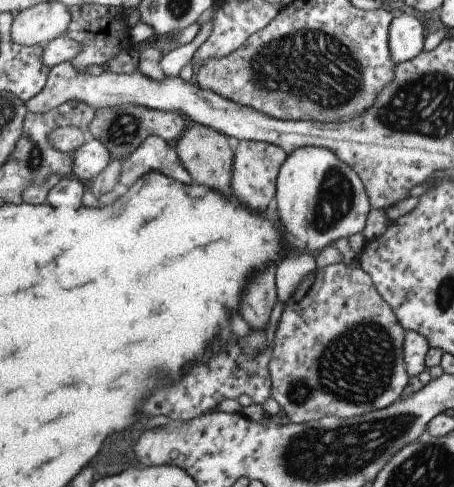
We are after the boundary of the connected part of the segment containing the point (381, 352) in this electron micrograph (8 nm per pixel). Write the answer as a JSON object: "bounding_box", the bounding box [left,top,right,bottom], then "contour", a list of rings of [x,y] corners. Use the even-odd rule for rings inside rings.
{"bounding_box":[272,262,409,424],"contour":[[[342,262],[315,268],[286,304],[275,333],[272,384],[273,398],[294,423],[304,424],[324,416],[368,414],[388,408],[400,398],[409,380],[402,350],[406,330],[365,269]]]}

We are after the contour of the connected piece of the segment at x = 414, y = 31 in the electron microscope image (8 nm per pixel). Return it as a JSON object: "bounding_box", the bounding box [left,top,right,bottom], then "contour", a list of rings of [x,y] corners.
{"bounding_box":[388,13,430,64],"contour":[[[397,13],[388,30],[390,56],[396,64],[402,64],[416,58],[422,52],[424,39],[430,27],[410,14]]]}

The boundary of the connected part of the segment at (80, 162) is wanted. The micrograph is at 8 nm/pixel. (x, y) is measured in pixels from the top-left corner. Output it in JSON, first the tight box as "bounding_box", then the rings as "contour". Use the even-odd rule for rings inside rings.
{"bounding_box":[75,137,114,185],"contour":[[[90,137],[87,143],[75,153],[75,174],[87,185],[110,166],[114,159],[112,150],[104,140]]]}

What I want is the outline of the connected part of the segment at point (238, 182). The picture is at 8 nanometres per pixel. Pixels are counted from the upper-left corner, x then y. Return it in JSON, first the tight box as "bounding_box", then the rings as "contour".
{"bounding_box":[234,139,290,212],"contour":[[[240,139],[235,141],[234,204],[248,206],[254,212],[266,212],[279,194],[279,176],[290,153],[281,146],[266,142]]]}

